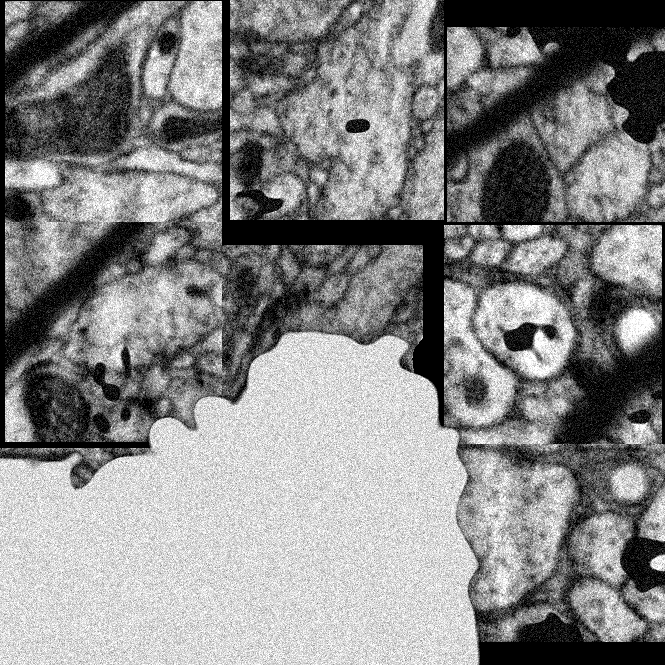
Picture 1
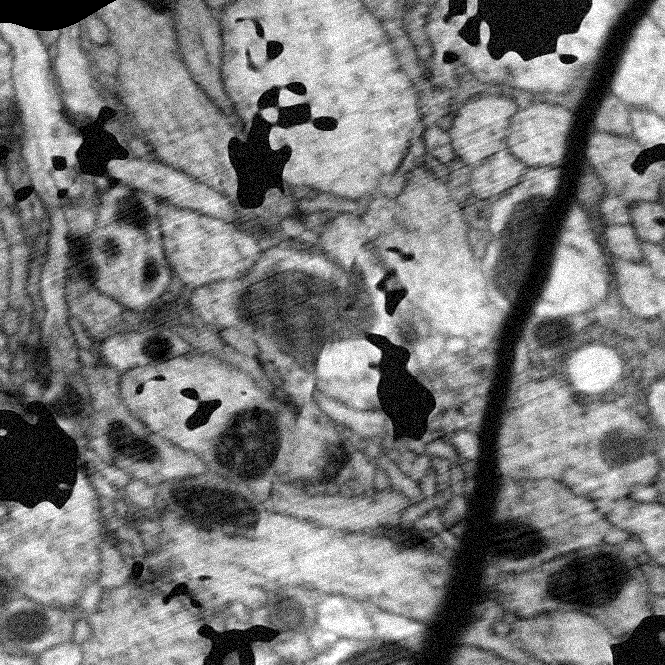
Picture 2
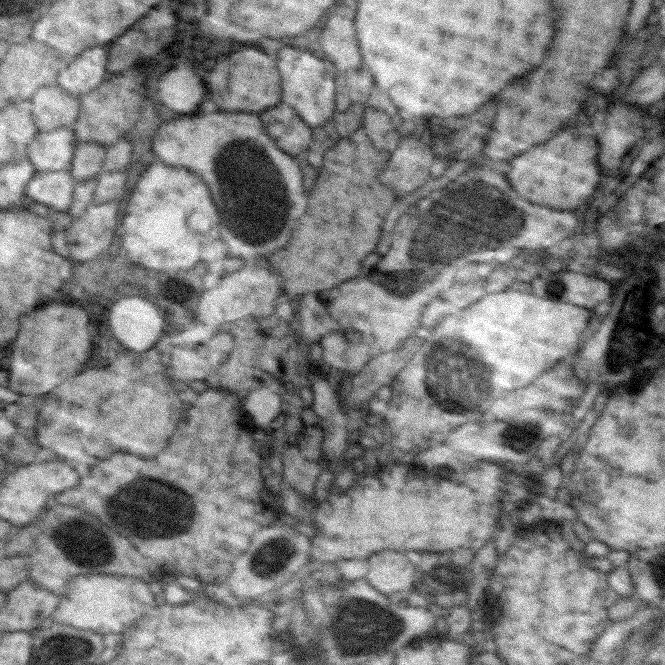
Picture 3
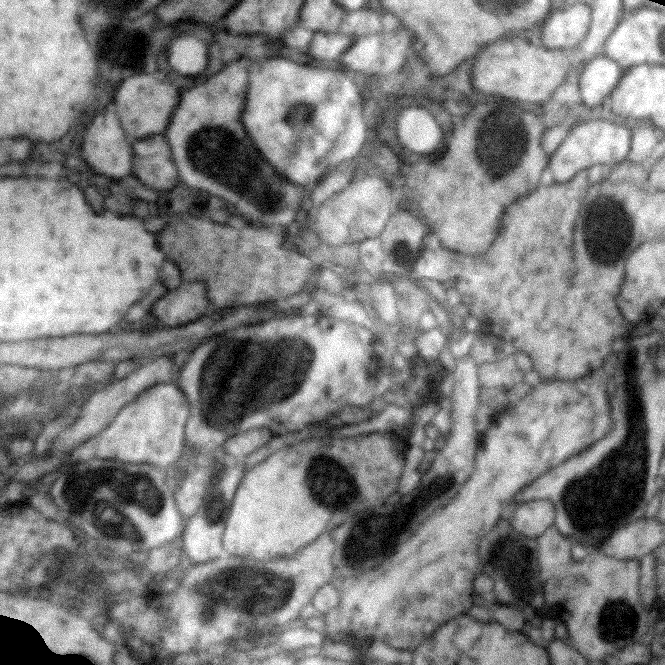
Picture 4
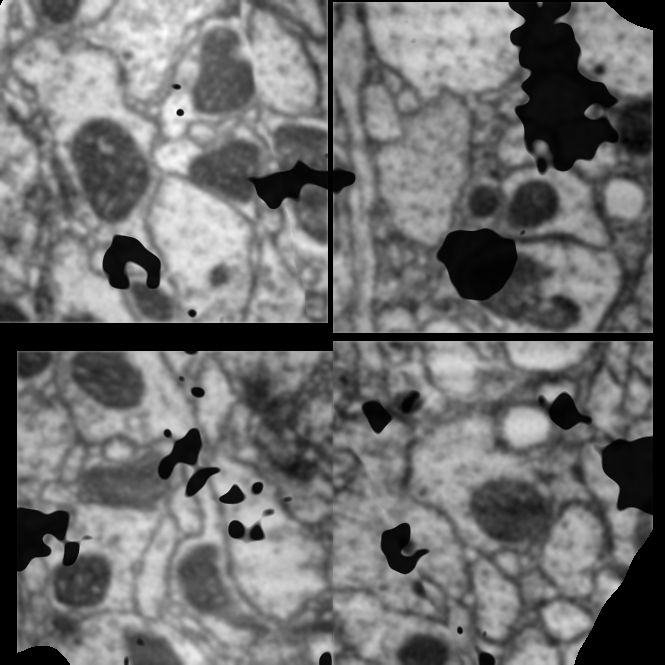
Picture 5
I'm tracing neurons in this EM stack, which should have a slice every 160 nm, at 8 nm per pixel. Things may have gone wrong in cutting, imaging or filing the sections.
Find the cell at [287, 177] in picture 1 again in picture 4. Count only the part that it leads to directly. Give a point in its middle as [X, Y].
[532, 517]

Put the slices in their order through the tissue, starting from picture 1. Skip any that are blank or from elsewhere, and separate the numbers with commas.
1, 3, 2, 4, 5

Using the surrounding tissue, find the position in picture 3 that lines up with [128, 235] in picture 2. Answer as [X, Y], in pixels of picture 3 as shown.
[623, 155]

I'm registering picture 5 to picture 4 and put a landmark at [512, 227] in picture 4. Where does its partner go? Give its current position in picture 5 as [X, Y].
[416, 516]

